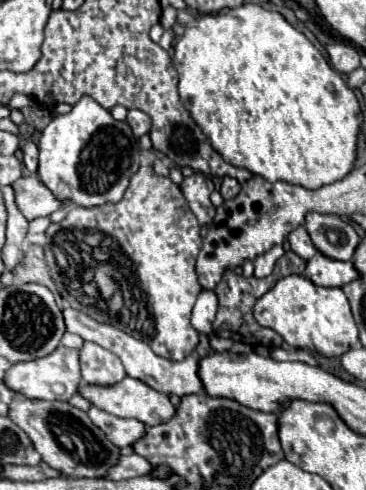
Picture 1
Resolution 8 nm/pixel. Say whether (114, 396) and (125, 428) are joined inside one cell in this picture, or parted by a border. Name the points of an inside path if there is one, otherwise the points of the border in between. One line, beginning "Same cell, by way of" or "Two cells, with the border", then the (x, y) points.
Two cells, with the border (91, 406), (102, 409), (102, 411), (106, 411), (110, 415), (116, 415), (116, 417), (137, 419), (145, 423), (145, 426)

